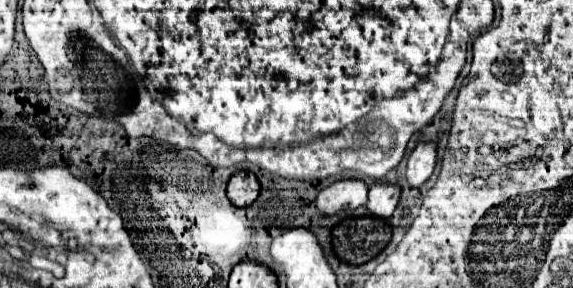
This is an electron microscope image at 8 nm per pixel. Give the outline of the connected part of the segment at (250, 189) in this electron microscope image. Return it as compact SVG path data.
M238 171L228 181L228 199L236 207L246 207L256 201L260 193L260 183L254 173L250 171Z

